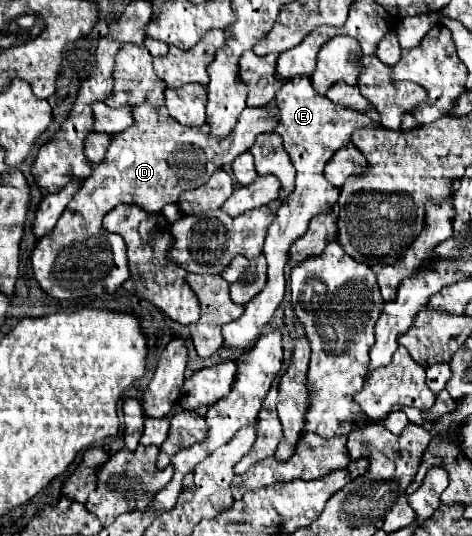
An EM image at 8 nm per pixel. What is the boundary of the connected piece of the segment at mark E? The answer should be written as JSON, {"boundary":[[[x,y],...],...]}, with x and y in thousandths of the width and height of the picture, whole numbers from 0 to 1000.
{"boundary":[[[625,142],[617,146],[583,179],[587,201],[591,201],[591,216],[587,216],[587,235],[583,235],[583,250],[591,250],[600,257],[600,272],[617,295],[617,306],[629,317],[629,336],[625,336],[625,354],[617,362],[617,369],[608,373],[608,381],[600,381],[587,392],[587,403],[578,410],[578,418],[566,429],[566,444],[561,444],[561,463],[557,463],[557,478],[566,481],[566,530],[553,541],[553,549],[544,549],[523,571],[519,571],[519,586],[485,604],[472,608],[472,631],[477,631],[477,646],[485,649],[511,649],[519,653],[528,642],[540,638],[540,631],[549,627],[549,619],[561,612],[561,604],[574,597],[583,575],[595,567],[600,560],[600,541],[604,541],[604,493],[608,493],[608,470],[612,459],[646,437],[655,410],[672,399],[701,399],[714,369],[718,369],[718,351],[710,351],[706,343],[693,340],[684,313],[697,302],[697,295],[727,276],[748,243],[761,235],[803,235],[799,228],[782,224],[778,216],[752,209],[752,205],[735,205],[731,198],[710,198],[693,179],[667,175],[659,149],[650,142]]]}

